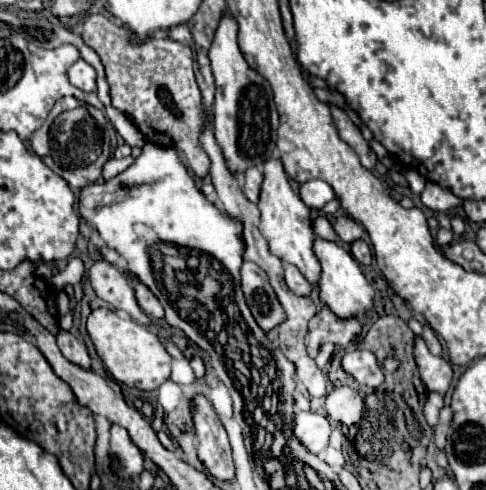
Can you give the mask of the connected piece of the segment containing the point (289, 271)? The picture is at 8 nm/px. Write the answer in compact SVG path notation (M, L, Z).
M286 263L284 271L286 271L286 285L290 287L290 291L294 291L296 295L310 295L312 285L304 279L304 275L294 265Z

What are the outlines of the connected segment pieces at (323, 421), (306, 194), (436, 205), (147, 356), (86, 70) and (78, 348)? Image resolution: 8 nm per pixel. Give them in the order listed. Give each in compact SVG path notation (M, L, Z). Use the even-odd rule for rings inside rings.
M300 411L294 417L294 435L312 451L322 453L328 447L332 425L326 415L316 411Z
M310 179L310 181L300 183L298 195L300 195L300 199L302 199L310 209L322 209L328 201L336 199L332 187L330 187L326 181L322 181L322 179Z
M428 181L426 183L426 189L422 191L422 203L434 211L448 211L448 209L454 209L454 207L460 207L462 205L462 199L452 195L450 191L442 189L440 185Z
M106 307L94 309L88 317L88 335L96 347L96 353L104 361L108 373L118 383L142 391L154 391L170 377L172 357L166 353L164 345L158 341L154 333L150 333L144 325L132 321L130 317L120 315Z
M78 59L68 69L68 79L74 87L78 87L82 91L94 91L96 89L96 71L84 59Z
M60 329L60 333L56 333L56 343L68 361L72 361L84 369L90 369L90 357L88 357L86 347L70 331Z

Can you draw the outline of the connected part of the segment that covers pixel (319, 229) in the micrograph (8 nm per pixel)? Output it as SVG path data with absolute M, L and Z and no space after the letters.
M318 215L318 217L314 217L314 221L312 221L312 229L314 229L314 233L316 233L318 237L328 239L328 241L336 241L336 233L334 233L334 229L332 229L332 225L330 225L330 221L328 221L326 215Z

